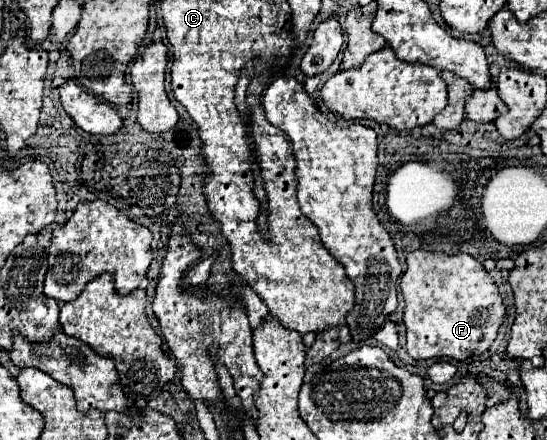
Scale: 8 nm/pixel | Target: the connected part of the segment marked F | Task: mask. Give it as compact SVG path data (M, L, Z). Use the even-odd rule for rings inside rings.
M421 249L411 251L399 287L405 299L403 323L407 327L407 353L413 359L449 357L465 361L479 357L495 341L505 317L505 305L495 281L469 253L445 255Z

